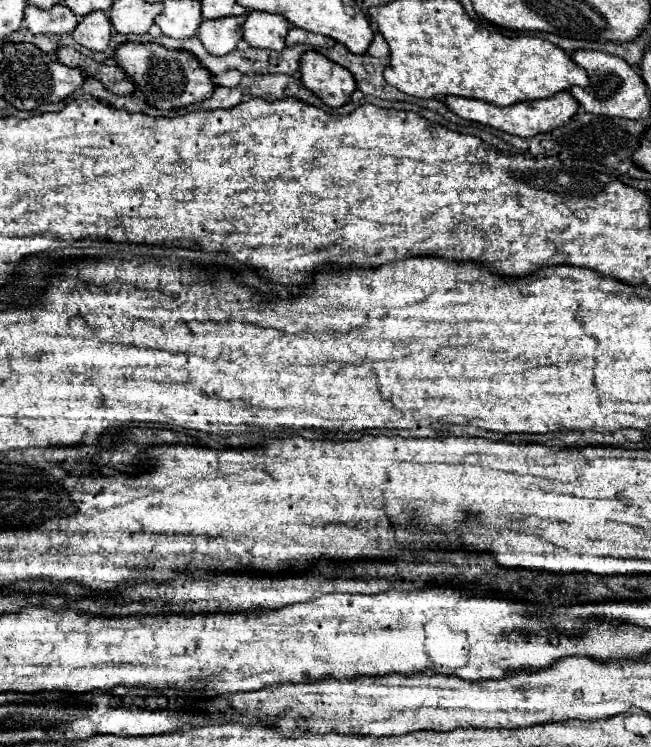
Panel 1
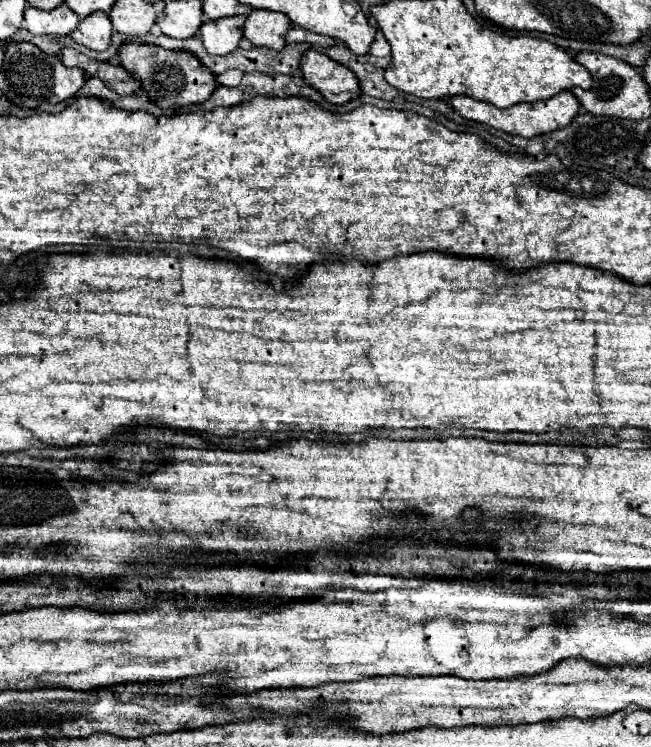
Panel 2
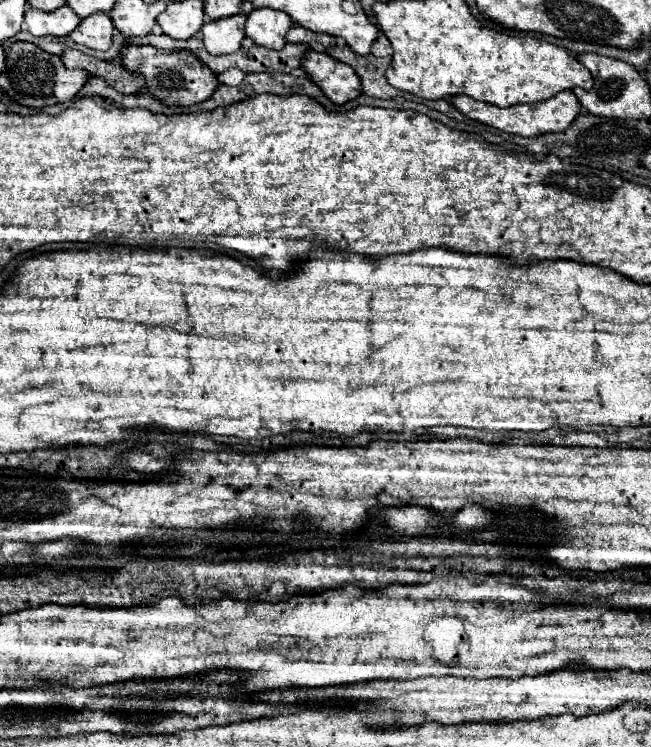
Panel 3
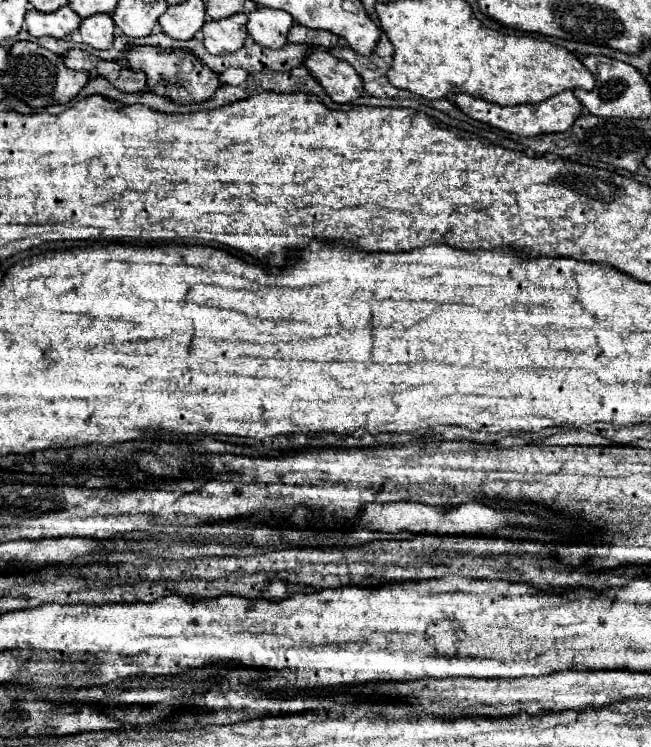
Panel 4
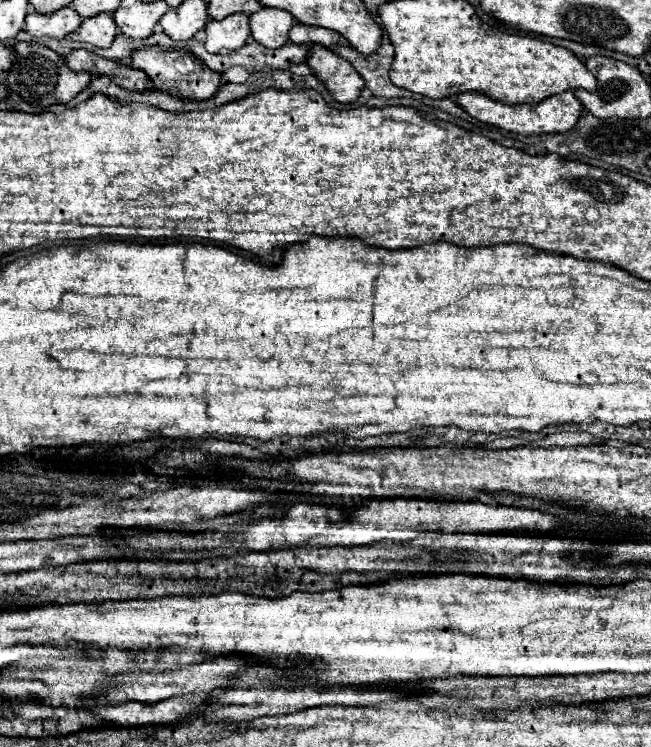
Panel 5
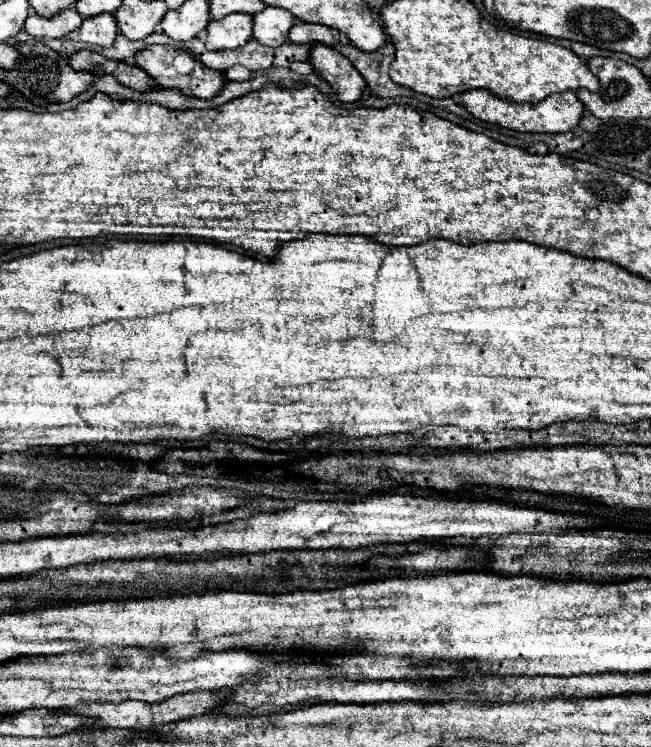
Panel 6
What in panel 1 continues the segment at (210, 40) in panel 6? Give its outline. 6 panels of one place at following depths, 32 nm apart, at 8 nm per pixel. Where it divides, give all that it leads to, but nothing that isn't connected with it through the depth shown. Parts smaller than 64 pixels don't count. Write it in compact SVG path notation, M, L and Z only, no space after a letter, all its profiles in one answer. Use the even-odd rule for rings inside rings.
M246 14L228 16L220 20L204 20L198 28L198 38L210 54L224 56L236 50L236 44L242 38L244 20L246 20Z

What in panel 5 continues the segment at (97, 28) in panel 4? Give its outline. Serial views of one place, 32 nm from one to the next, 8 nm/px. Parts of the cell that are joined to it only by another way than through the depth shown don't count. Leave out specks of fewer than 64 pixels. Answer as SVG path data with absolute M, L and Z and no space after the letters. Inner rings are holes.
M98 14L92 18L84 18L80 28L70 34L76 42L88 42L96 48L110 48L116 36L116 22L110 14Z

